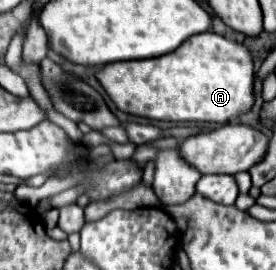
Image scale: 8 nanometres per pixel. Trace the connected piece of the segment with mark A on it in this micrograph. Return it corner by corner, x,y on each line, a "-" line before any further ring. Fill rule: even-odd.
215,32
191,36
175,52
169,52
161,58
107,64
103,66
103,70
99,70
97,78
119,110
133,114
133,116
149,118
149,120
227,124
239,118
241,114
251,112
255,104
255,92
253,92
255,72
253,72
253,56
249,48
235,40
227,40
225,36
219,36

